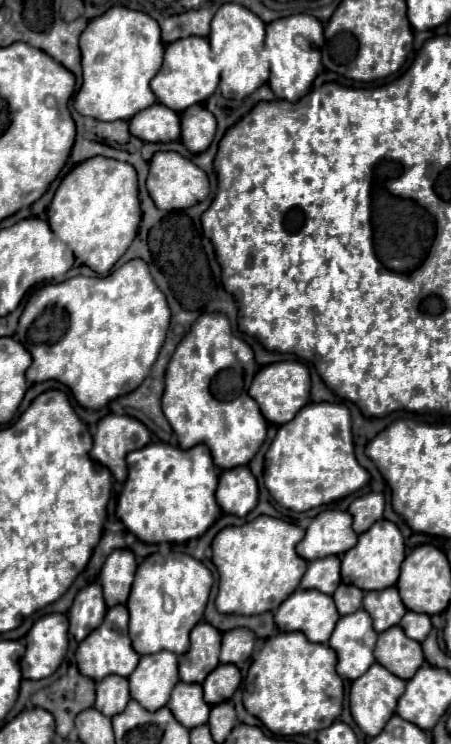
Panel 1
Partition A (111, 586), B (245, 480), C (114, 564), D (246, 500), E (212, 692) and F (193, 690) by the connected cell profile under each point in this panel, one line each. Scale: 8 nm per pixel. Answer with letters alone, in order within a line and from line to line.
A C
B D
E
F

